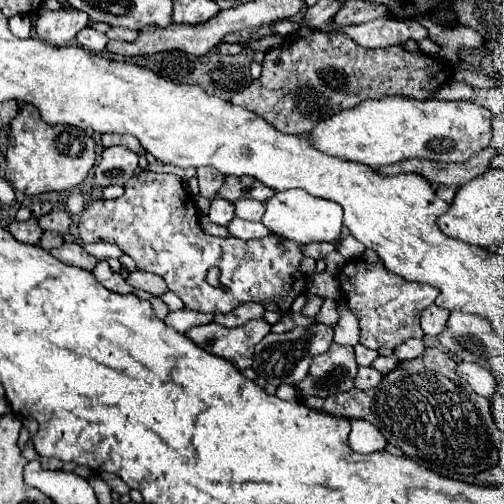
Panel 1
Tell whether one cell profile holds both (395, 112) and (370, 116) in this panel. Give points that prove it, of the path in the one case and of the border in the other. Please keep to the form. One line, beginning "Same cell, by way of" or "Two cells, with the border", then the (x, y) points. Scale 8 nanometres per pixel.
Same cell, by way of (383, 116)

